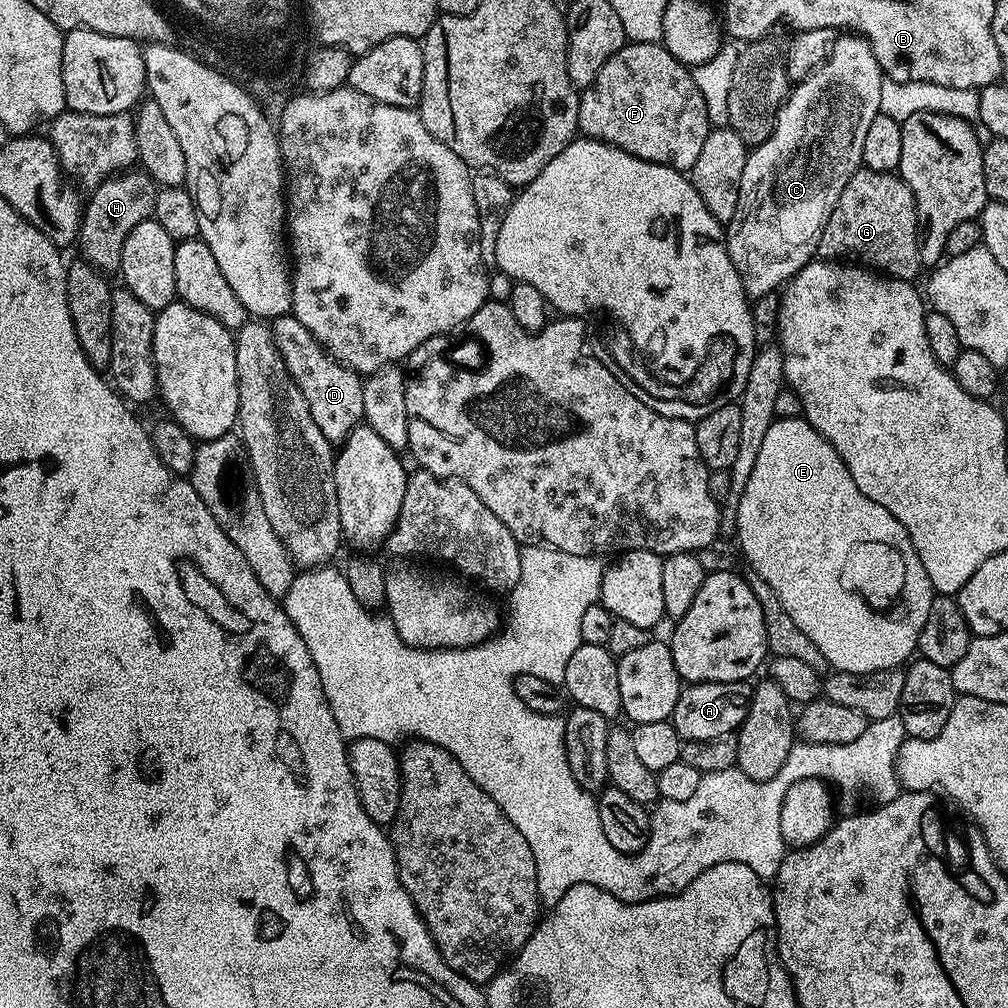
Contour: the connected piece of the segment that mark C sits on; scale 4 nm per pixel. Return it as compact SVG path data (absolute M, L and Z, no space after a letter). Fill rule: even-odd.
M855 34L837 35L830 45L830 51L825 60L816 68L813 68L789 91L788 97L784 99L784 103L776 112L770 135L749 151L746 166L742 166L742 182L738 190L738 210L734 210L734 218L726 225L728 253L742 278L744 289L748 292L749 297L755 298L762 294L776 292L781 286L787 285L788 281L796 273L802 271L807 264L812 263L817 255L822 230L826 230L826 222L832 211L838 206L838 198L842 194L842 190L846 190L846 182L850 182L850 178L862 167L862 146L866 139L866 130L869 128L870 122L874 122L874 118L881 115L880 99L882 98L882 82L884 79L878 58L874 58L872 47L868 45L863 36Z

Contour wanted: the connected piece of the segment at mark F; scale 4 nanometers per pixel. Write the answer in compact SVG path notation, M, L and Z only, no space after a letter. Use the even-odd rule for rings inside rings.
M660 42L625 43L624 48L618 50L618 54L614 54L614 58L602 66L602 70L598 70L598 78L594 78L591 86L580 92L578 132L581 137L614 144L634 158L658 162L682 173L687 173L694 162L698 162L698 154L702 154L702 145L706 142L709 131L706 102L698 86L694 86L689 65L678 62L678 58L674 58L674 54L670 54Z

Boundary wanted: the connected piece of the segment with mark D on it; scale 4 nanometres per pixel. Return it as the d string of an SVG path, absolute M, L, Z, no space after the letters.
M289 314L275 317L270 327L278 350L284 356L286 370L290 370L298 390L306 394L306 402L310 406L314 422L318 422L318 430L326 434L331 444L339 445L364 419L364 385L360 373L353 372L328 355L328 351L317 342L314 334L310 334L310 330L306 330L306 326L302 326L302 322L298 322L296 316Z

